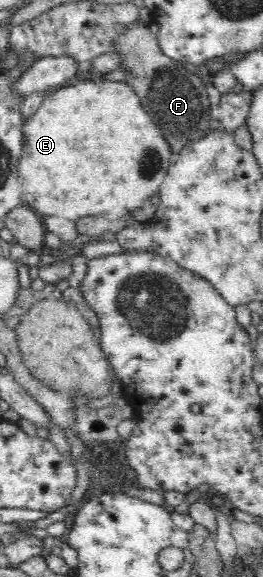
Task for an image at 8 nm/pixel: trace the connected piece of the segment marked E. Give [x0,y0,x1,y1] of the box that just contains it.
[19,80,173,221]

